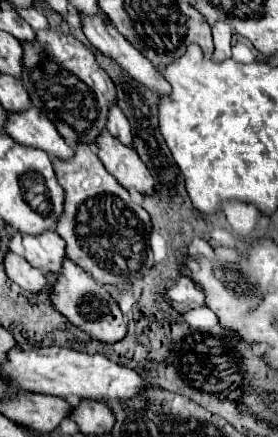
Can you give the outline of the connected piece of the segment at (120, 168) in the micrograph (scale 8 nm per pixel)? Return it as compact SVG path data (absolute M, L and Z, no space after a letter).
M103 131L103 137L97 141L97 155L103 161L105 169L125 187L135 189L141 195L153 195L153 177L149 169L139 161L139 155L135 149L125 147L121 141L111 137L107 131Z

